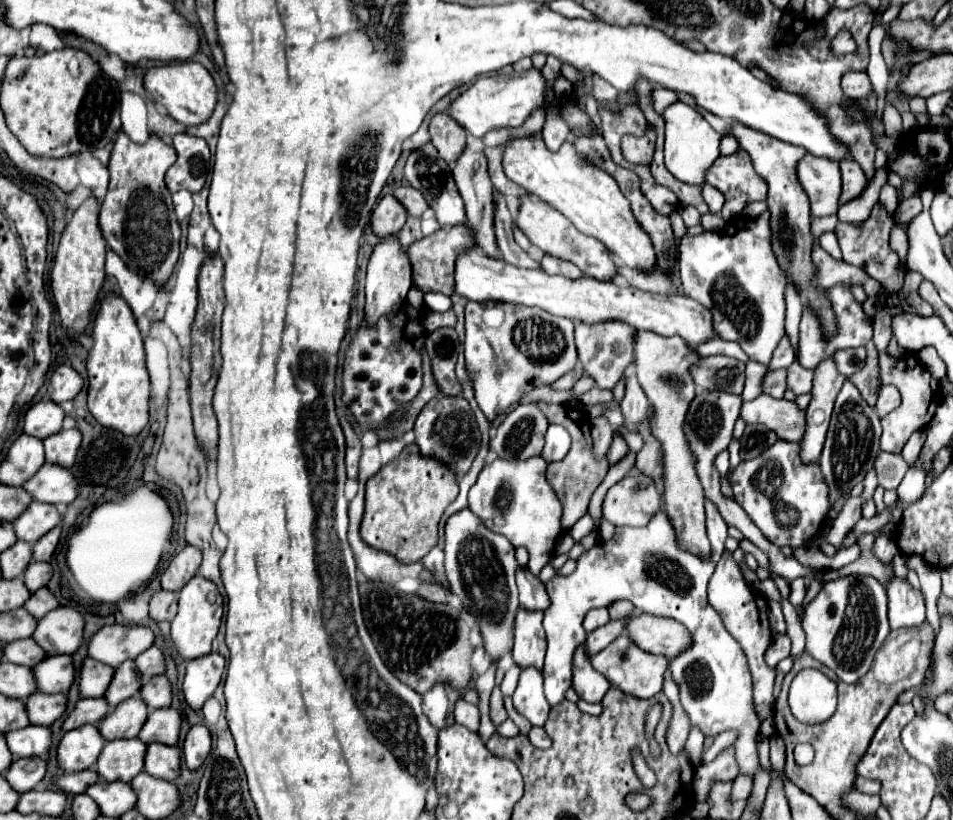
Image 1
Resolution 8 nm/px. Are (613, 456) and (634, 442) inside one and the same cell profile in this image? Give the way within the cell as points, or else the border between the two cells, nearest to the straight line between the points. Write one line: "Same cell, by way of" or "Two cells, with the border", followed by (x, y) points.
Two cells, with the border (615, 434), (621, 435), (621, 438), (624, 438), (624, 441), (626, 441), (628, 447), (630, 448), (630, 452)

